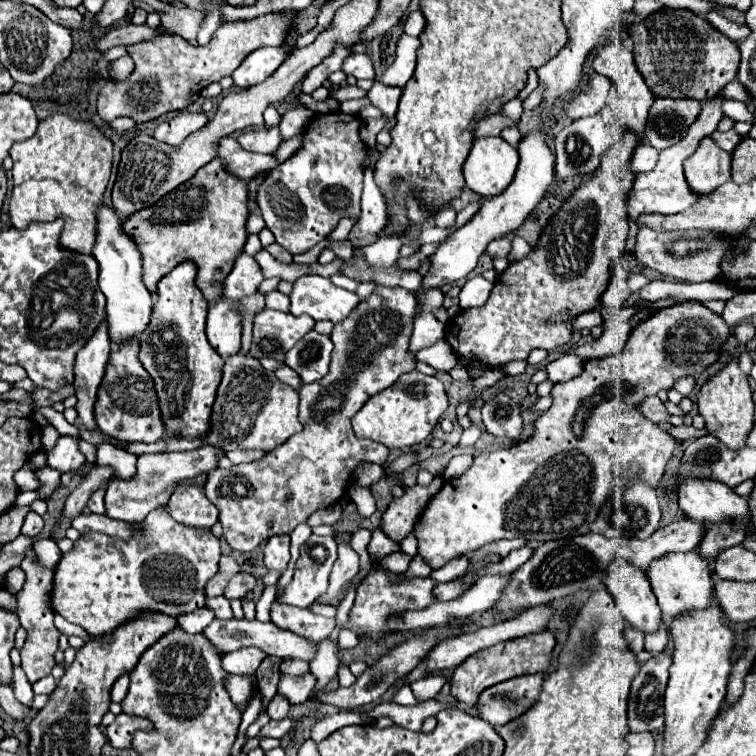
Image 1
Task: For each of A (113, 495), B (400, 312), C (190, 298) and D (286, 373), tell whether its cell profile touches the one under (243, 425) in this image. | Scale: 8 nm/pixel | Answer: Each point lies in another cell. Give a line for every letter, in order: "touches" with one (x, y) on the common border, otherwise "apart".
A: touches (215, 445)
B: touches (294, 433)
C: touches (214, 401)
D: touches (283, 382)

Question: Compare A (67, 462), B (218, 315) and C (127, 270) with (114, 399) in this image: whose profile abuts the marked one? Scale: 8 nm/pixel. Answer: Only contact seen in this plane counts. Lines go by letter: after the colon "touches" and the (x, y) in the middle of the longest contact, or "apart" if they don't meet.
A: apart
B: apart
C: touches (125, 342)

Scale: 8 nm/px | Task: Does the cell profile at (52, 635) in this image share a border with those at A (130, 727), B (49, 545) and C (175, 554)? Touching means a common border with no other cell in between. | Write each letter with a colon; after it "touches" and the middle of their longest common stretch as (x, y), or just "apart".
A: apart
B: touches (39, 562)
C: touches (52, 585)

